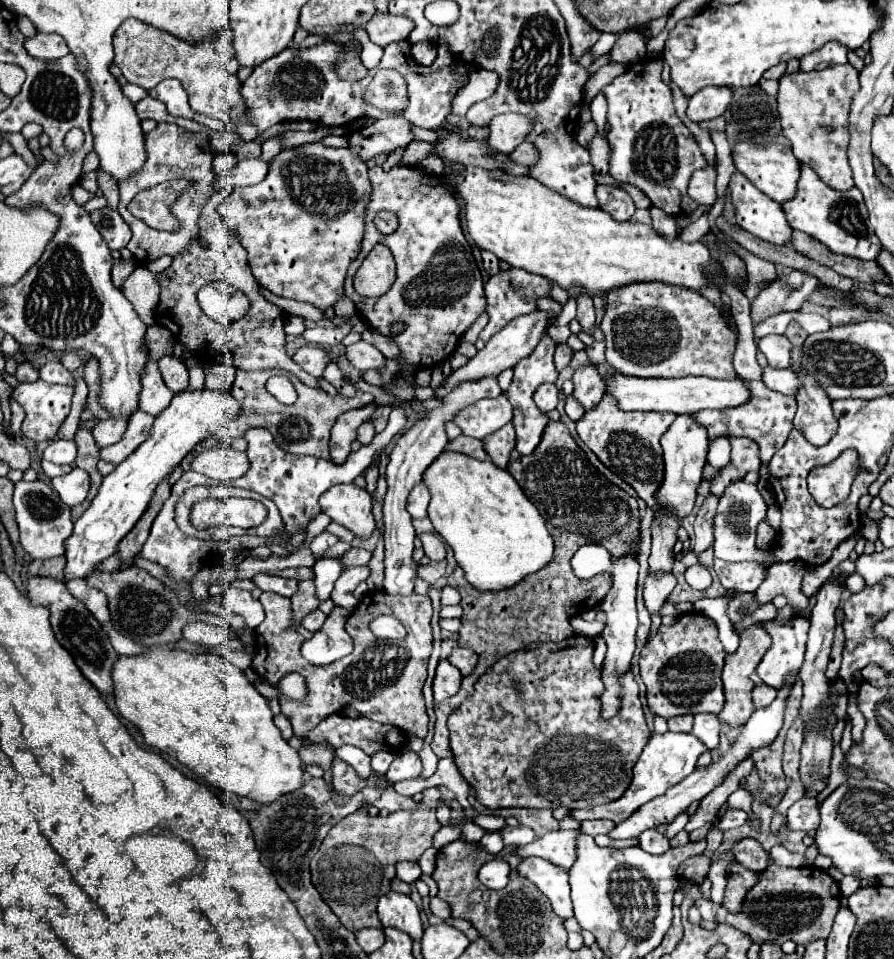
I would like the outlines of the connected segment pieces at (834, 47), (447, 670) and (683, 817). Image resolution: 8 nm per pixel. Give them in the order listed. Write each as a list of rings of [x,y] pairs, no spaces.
[[[829,42],[827,46],[821,46],[815,50],[815,54],[807,54],[807,58],[801,60],[801,70],[823,70],[831,64],[845,64],[847,62],[847,46],[839,46],[839,42]]]
[[[441,660],[437,666],[437,674],[435,674],[435,682],[433,682],[433,696],[435,702],[443,702],[451,696],[455,696],[459,692],[461,686],[461,672],[447,660]]]
[[[679,814],[669,826],[667,826],[667,830],[665,830],[665,836],[671,840],[677,832],[681,832],[683,828],[685,828],[685,824],[687,824],[687,820],[689,820],[689,816],[687,814]]]

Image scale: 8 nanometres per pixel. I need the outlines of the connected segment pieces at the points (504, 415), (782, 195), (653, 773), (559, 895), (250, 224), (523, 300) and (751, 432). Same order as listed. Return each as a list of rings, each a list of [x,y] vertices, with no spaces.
[[[505,394],[493,400],[479,400],[469,404],[461,414],[455,418],[455,424],[463,430],[465,436],[483,440],[485,436],[493,434],[501,426],[513,420],[513,406]]]
[[[737,144],[733,150],[733,162],[741,174],[749,178],[763,194],[773,198],[775,202],[783,204],[795,196],[795,186],[799,180],[799,162],[791,152],[791,146],[785,144],[769,144],[767,146],[753,146],[753,144]]]
[[[665,732],[665,734],[651,734],[651,740],[647,742],[647,746],[643,748],[643,754],[639,758],[639,762],[633,768],[633,780],[631,786],[627,788],[627,792],[617,800],[617,802],[609,802],[609,804],[601,804],[601,806],[589,806],[585,810],[569,810],[569,818],[583,822],[583,820],[613,820],[615,824],[623,822],[625,818],[629,818],[639,806],[643,806],[645,802],[653,800],[655,796],[663,794],[669,786],[681,782],[685,776],[689,776],[695,770],[695,762],[697,758],[707,752],[707,746],[703,746],[703,742],[699,738],[695,738],[693,734],[675,734],[675,732]]]
[[[523,858],[517,872],[531,882],[551,900],[553,912],[567,920],[573,916],[573,906],[569,898],[569,874],[561,866],[555,866],[543,858]]]
[[[321,142],[319,144],[303,144],[303,146],[295,146],[295,148],[285,148],[269,162],[269,174],[261,184],[235,188],[233,194],[219,206],[219,214],[221,214],[223,222],[227,224],[231,234],[239,236],[241,246],[247,250],[251,272],[265,290],[269,290],[269,292],[273,292],[275,296],[281,296],[281,298],[309,302],[319,310],[325,310],[325,308],[333,306],[343,296],[343,282],[345,282],[345,276],[347,276],[347,268],[357,258],[357,254],[361,250],[363,214],[365,214],[365,206],[367,206],[369,198],[371,198],[371,182],[367,178],[367,170],[369,170],[367,162],[363,158],[359,158],[359,154],[355,154],[351,150],[345,150],[345,148],[329,148],[329,146],[321,144]]]
[[[501,270],[497,276],[493,276],[487,284],[485,284],[485,296],[487,296],[487,314],[489,314],[489,324],[485,326],[485,330],[481,332],[481,340],[489,340],[495,332],[499,332],[507,322],[511,322],[513,318],[521,316],[521,314],[529,314],[533,310],[537,310],[535,300],[541,296],[549,296],[551,284],[547,278],[529,274],[525,270]]]
[[[747,382],[753,398],[751,402],[729,408],[729,410],[701,410],[695,414],[695,418],[709,430],[709,438],[717,436],[747,436],[759,444],[761,464],[767,466],[773,458],[773,454],[785,444],[789,432],[793,430],[793,416],[797,410],[797,402],[793,396],[785,396],[779,392],[769,390],[763,382]]]

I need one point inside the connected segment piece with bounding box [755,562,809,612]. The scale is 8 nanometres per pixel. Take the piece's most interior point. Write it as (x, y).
(785, 579)

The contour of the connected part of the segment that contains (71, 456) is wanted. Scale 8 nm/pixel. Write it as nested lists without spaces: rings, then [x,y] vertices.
[[[53,440],[43,452],[43,460],[49,460],[53,464],[71,464],[75,460],[75,442]]]

